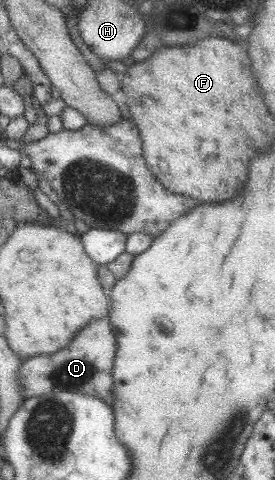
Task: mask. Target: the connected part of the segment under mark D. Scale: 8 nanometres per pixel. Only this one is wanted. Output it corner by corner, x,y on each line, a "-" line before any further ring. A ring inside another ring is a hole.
107,316
90,321
81,328
72,340
60,350
50,354
34,355
24,358
18,369
17,377
21,386
23,400
44,394
44,392
72,391
92,395
112,402
112,358
117,344

